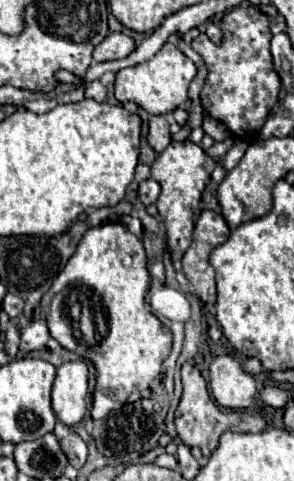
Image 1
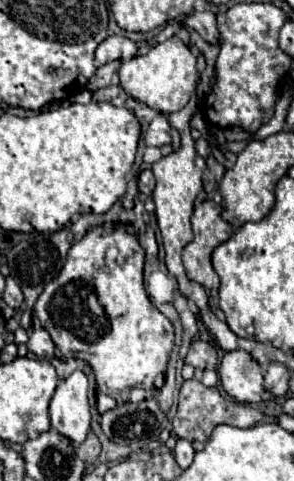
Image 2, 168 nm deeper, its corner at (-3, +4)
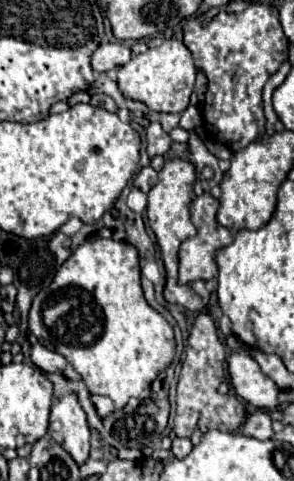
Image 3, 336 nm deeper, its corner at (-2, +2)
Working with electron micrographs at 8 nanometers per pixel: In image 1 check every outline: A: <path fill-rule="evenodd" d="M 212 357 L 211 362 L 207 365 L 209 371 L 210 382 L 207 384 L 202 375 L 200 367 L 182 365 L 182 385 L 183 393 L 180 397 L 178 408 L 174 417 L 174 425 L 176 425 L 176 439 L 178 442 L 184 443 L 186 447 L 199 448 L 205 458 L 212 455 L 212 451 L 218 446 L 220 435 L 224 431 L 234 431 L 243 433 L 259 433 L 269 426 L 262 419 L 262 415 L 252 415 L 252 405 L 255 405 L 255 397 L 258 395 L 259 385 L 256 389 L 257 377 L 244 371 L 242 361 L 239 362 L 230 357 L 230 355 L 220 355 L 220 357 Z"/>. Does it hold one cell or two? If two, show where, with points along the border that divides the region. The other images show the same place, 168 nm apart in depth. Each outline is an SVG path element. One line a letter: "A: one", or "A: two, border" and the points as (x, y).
A: two, border (209, 384), (210, 395), (217, 404), (225, 408), (249, 410)

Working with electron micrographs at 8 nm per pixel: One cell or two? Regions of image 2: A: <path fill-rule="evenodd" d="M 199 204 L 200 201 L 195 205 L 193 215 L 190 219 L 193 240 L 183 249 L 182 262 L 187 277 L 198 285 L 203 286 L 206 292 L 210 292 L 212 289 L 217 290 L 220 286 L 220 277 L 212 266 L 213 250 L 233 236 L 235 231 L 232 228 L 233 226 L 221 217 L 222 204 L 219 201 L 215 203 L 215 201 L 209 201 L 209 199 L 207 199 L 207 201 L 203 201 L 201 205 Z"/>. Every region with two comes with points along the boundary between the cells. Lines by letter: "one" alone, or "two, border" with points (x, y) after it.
A: one

